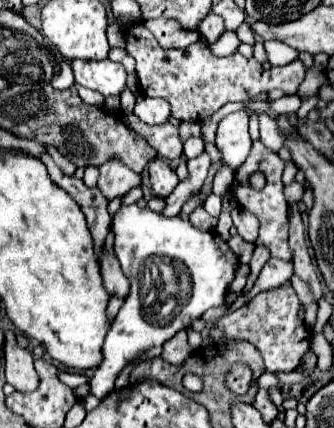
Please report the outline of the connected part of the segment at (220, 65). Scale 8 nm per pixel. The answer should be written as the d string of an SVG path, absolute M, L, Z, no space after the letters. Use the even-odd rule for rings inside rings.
M141 22L125 30L125 40L125 50L137 62L141 90L151 98L167 100L171 106L171 116L181 122L203 122L227 102L245 102L259 92L269 92L275 88L281 88L287 94L295 94L305 78L305 66L301 64L301 60L295 60L287 66L263 70L255 58L245 58L239 52L233 52L225 58L215 56L209 48L209 42L205 40L199 40L185 50L165 50Z

